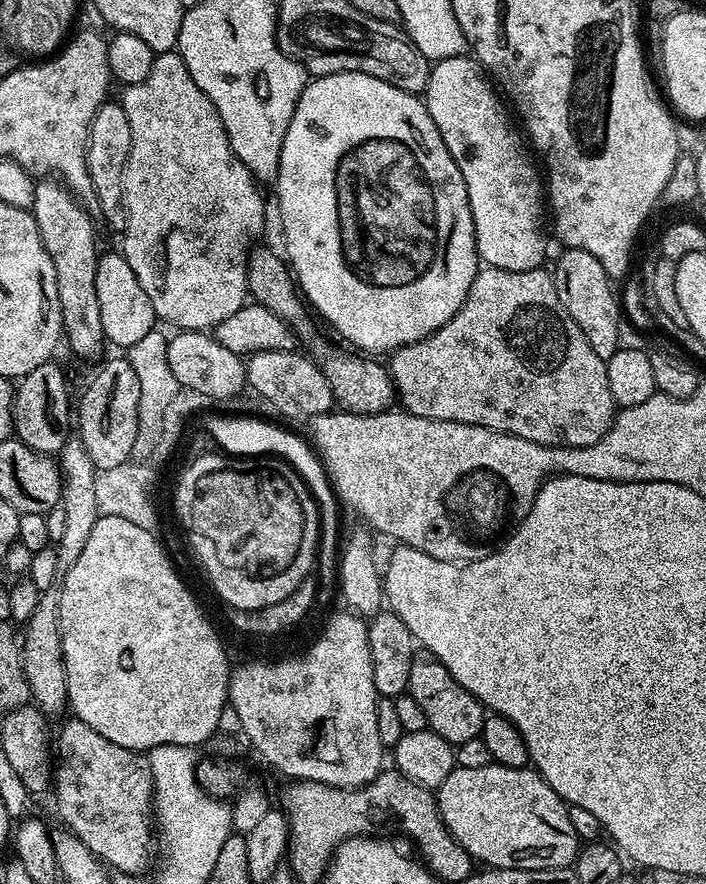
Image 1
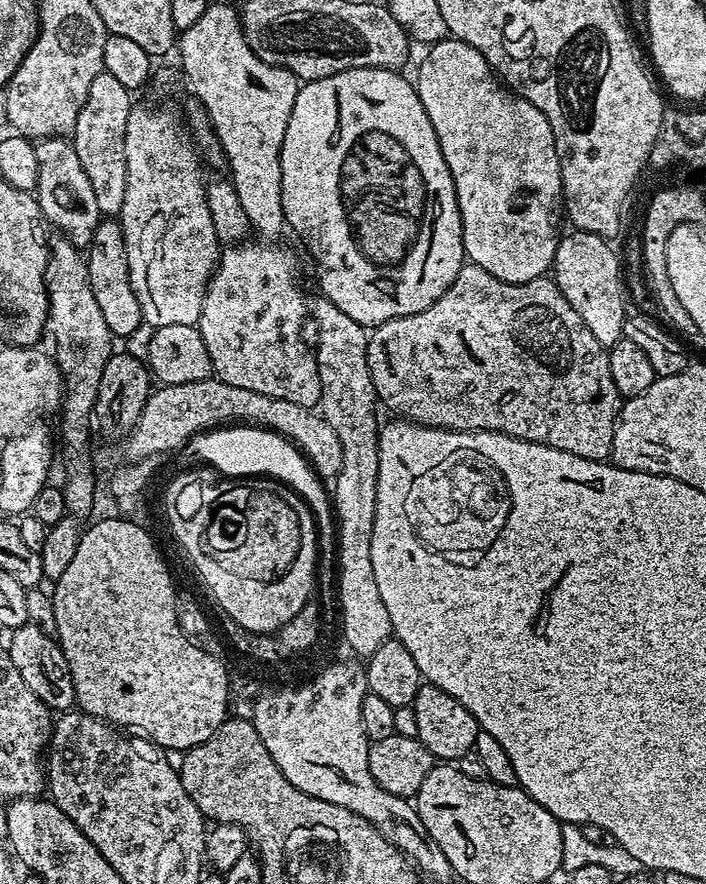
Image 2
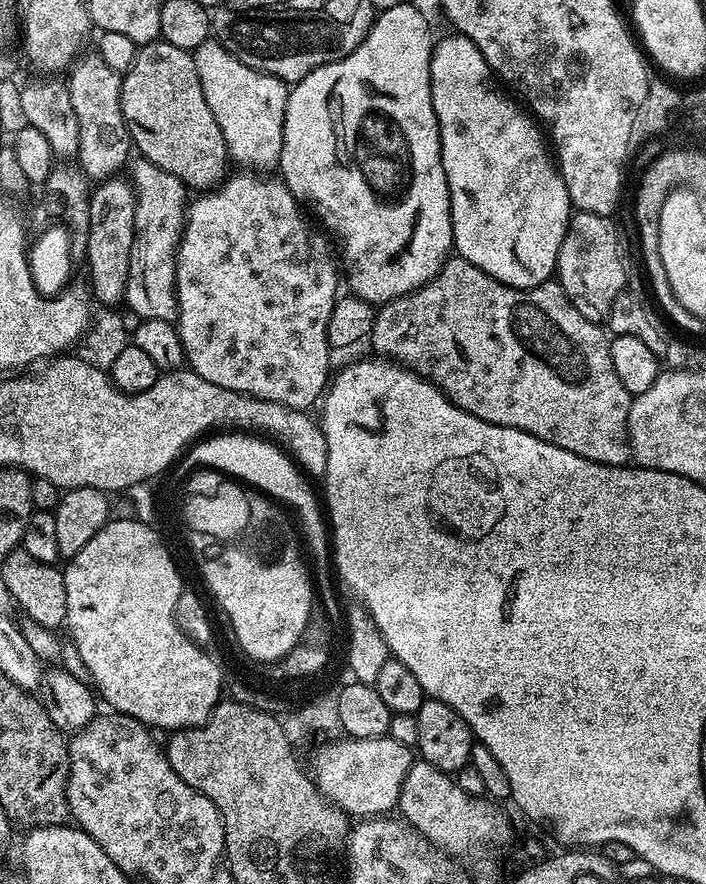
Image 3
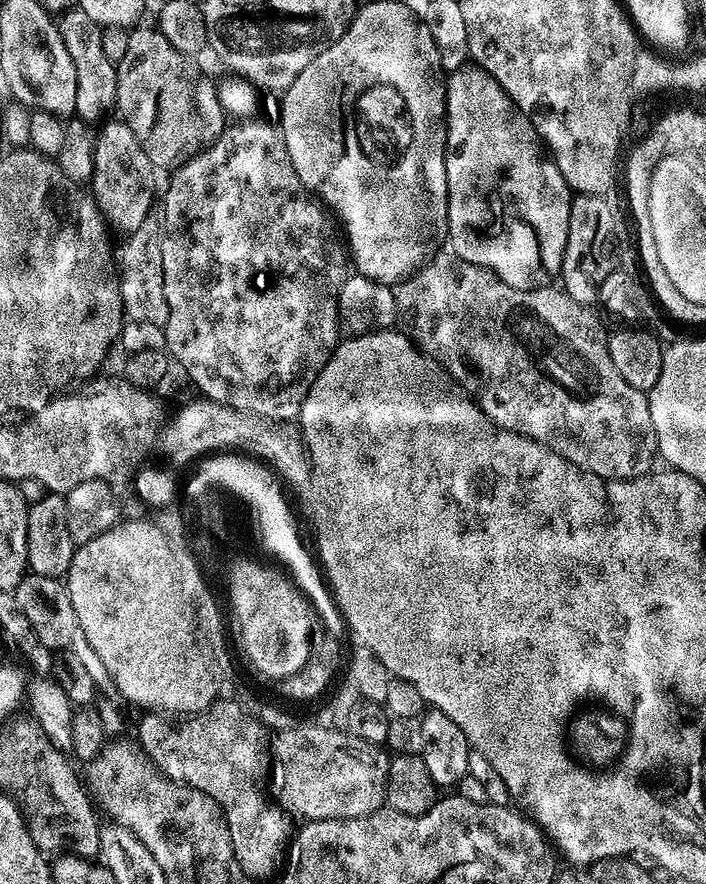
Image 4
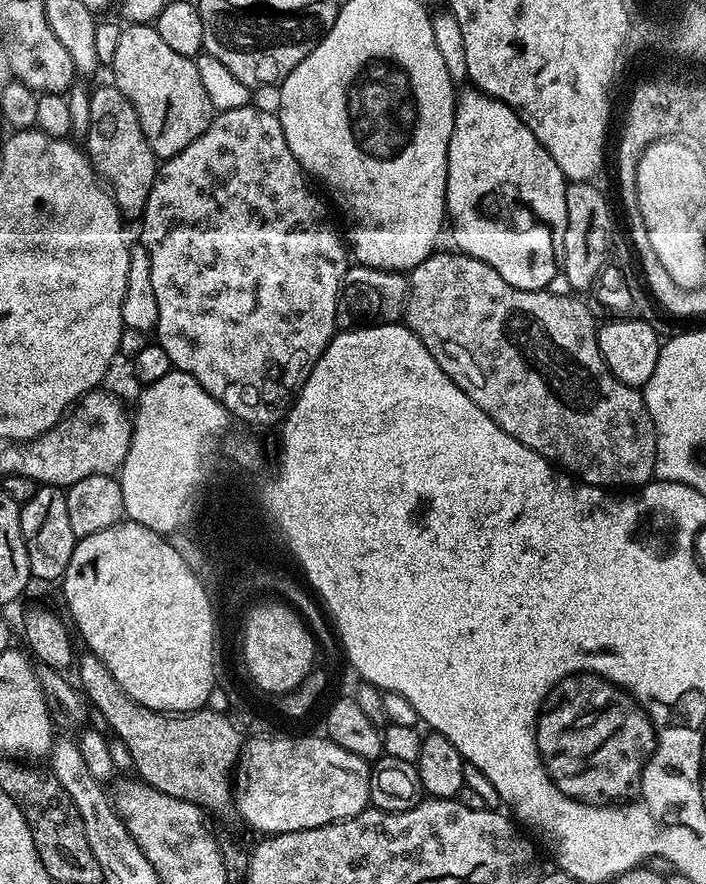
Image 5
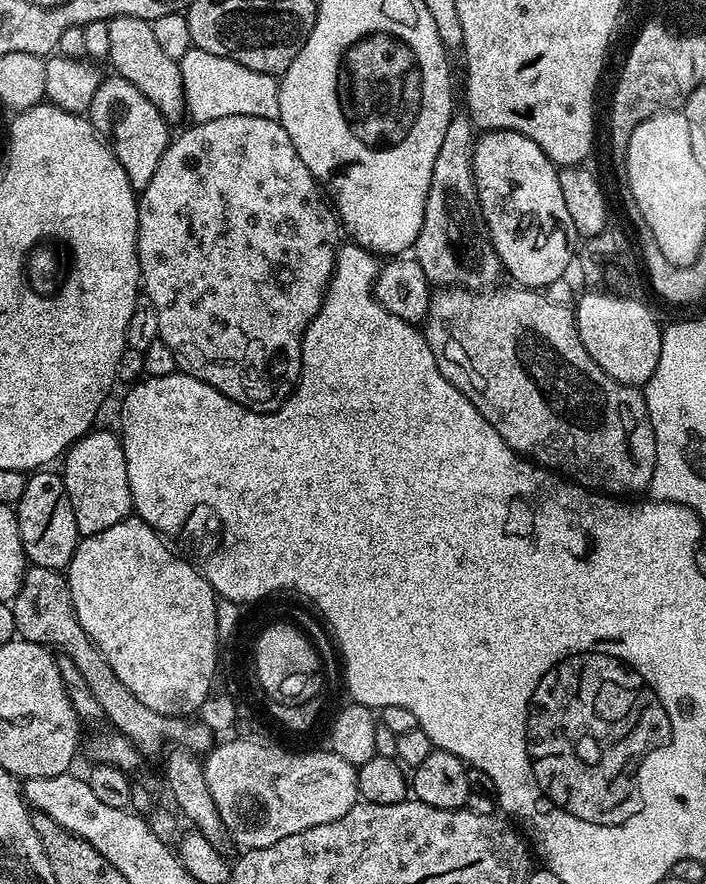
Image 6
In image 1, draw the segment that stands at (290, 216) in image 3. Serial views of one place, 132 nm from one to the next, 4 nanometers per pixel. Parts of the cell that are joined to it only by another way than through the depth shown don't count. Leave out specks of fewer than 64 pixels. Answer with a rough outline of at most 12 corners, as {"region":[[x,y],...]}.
{"region":[[256,352],[246,384],[292,420],[331,412],[307,355]]}

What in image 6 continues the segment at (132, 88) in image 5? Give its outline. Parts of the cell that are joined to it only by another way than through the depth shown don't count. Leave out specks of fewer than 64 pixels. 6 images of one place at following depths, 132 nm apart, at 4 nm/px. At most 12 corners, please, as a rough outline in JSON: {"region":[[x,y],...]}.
{"region":[[109,21],[107,57],[175,122],[186,109],[179,61],[151,23]]}

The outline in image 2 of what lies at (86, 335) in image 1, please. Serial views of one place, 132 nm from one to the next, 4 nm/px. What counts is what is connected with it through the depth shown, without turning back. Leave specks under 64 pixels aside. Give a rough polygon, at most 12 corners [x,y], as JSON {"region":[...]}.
{"region":[[71,139],[35,141],[40,215],[88,245],[102,217]]}

